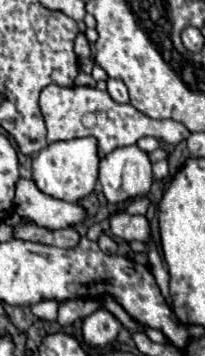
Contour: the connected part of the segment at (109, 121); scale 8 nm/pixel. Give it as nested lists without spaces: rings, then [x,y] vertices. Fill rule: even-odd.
[[[47,86],[41,92],[41,114],[45,118],[47,126],[47,140],[57,142],[57,140],[73,140],[73,138],[83,138],[83,136],[95,136],[99,142],[99,156],[105,156],[113,152],[115,148],[121,146],[131,146],[143,136],[153,136],[157,140],[163,140],[167,144],[179,144],[189,138],[189,130],[175,120],[153,120],[145,116],[143,112],[137,112],[131,104],[117,104],[111,100],[107,92],[101,92],[97,88],[87,88],[87,86],[71,86],[71,88],[61,88],[61,86]],[[93,114],[95,116],[95,126],[85,128],[83,126],[83,116]]]

